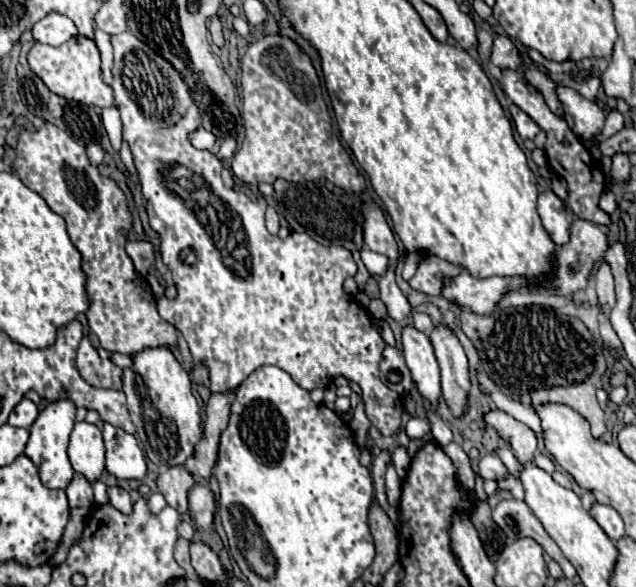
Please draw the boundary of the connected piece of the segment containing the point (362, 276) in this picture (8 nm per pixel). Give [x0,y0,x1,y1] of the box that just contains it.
[354,251,370,287]

